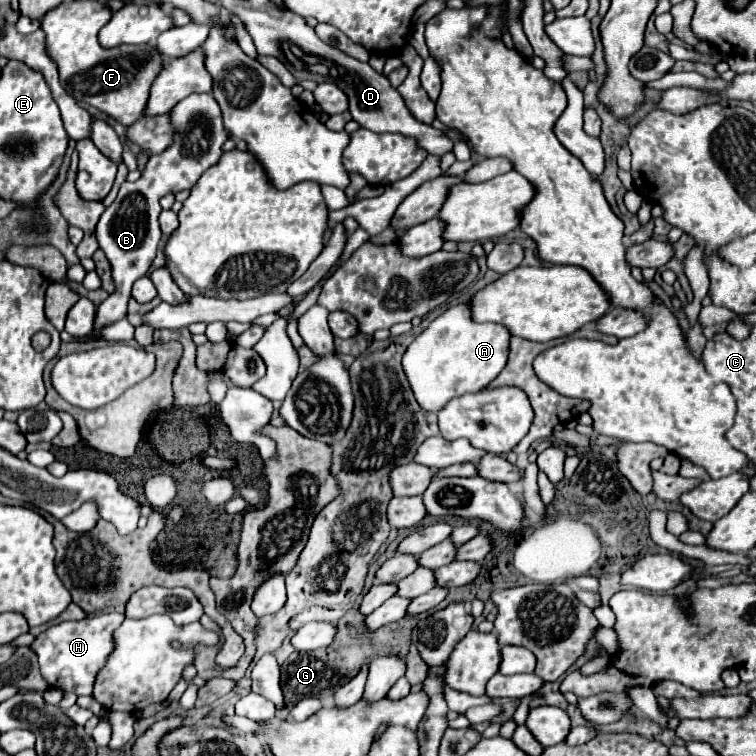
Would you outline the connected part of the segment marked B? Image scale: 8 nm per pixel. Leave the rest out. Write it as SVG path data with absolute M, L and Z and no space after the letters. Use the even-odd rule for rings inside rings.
M192 94L182 102L178 102L176 108L172 110L172 124L176 126L174 144L162 154L150 156L140 180L124 182L120 186L116 200L112 202L110 208L104 210L96 226L96 238L112 264L112 278L116 284L116 292L98 306L96 328L126 318L126 306L132 284L148 272L152 260L156 258L158 244L162 240L160 222L158 222L158 216L162 212L160 198L168 192L192 188L198 182L198 178L210 166L214 166L222 156L220 146L226 142L228 134L222 124L220 106L210 94Z

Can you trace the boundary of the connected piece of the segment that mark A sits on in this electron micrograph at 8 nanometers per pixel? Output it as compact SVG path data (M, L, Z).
M468 300L464 304L458 304L450 310L446 310L422 334L418 334L414 338L414 342L408 346L408 350L404 354L404 360L402 360L402 366L404 366L404 372L408 376L408 382L414 390L414 396L416 396L418 404L424 410L438 412L446 406L448 400L486 388L506 366L508 352L510 352L510 332L508 332L508 328L504 328L502 324L490 324L490 322L488 324L476 324L472 320L472 308L470 308L470 300Z

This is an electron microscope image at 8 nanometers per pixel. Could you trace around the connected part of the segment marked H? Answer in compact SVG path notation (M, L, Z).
M118 612L88 614L84 620L60 622L42 632L32 648L38 654L40 670L48 686L60 688L62 692L74 692L78 696L90 696L100 668L106 666L106 660L114 650L114 630L122 624L122 620L124 614Z

